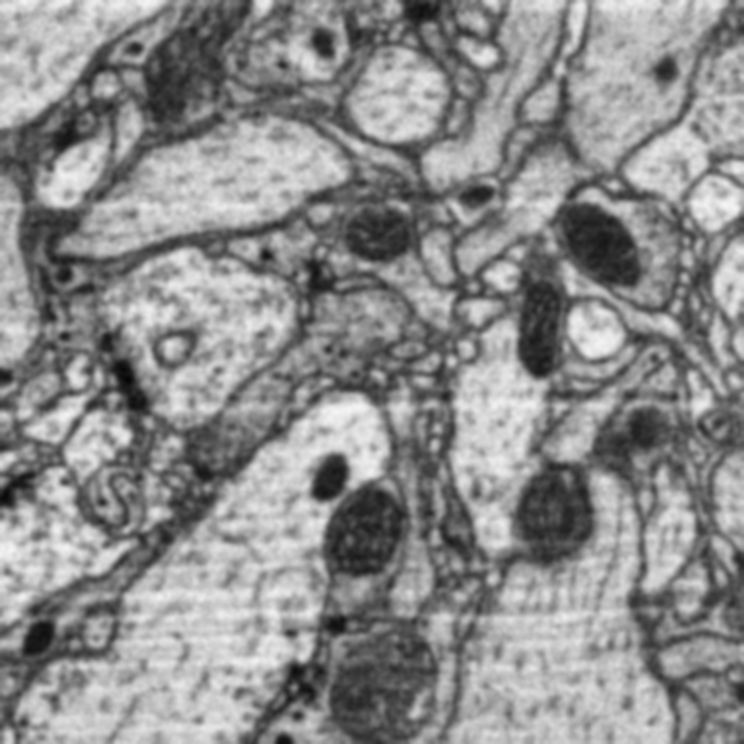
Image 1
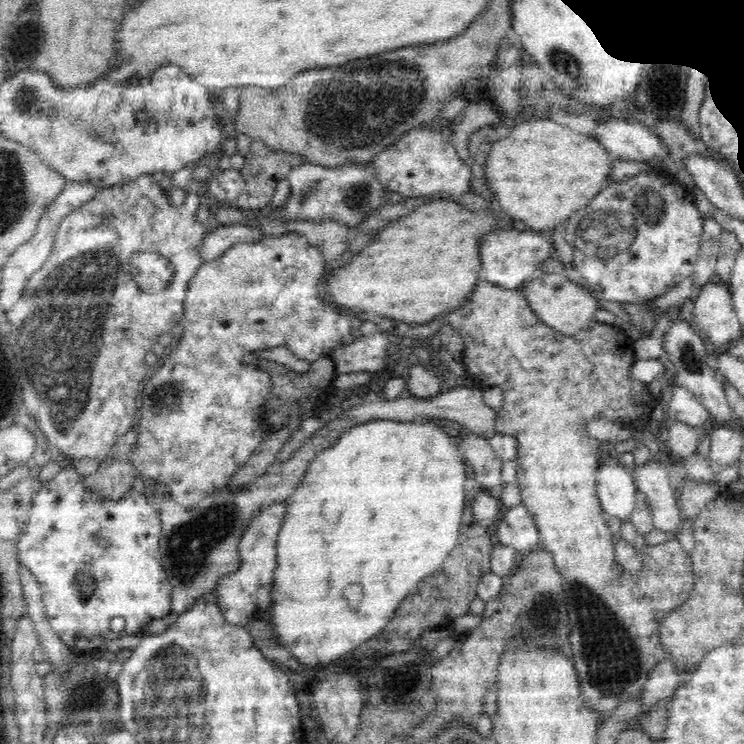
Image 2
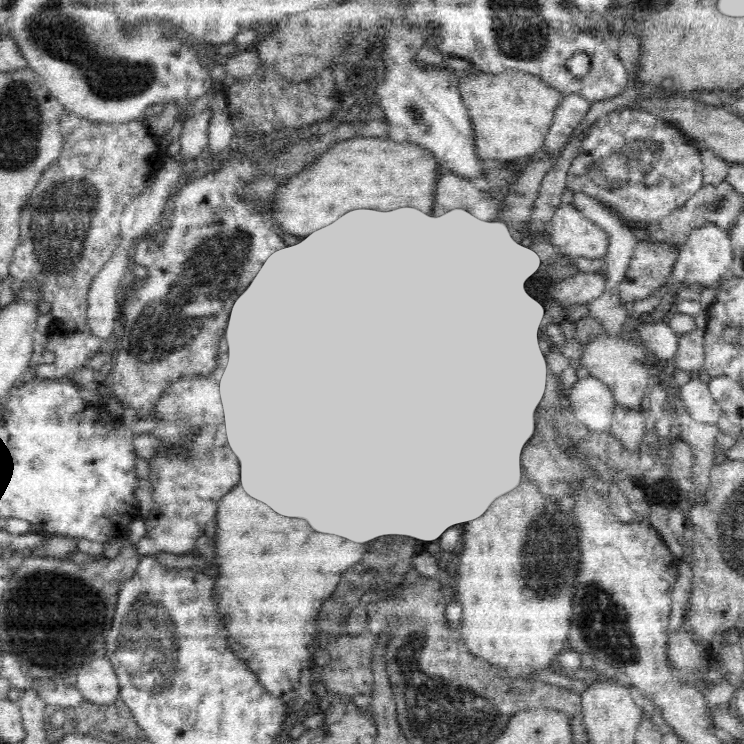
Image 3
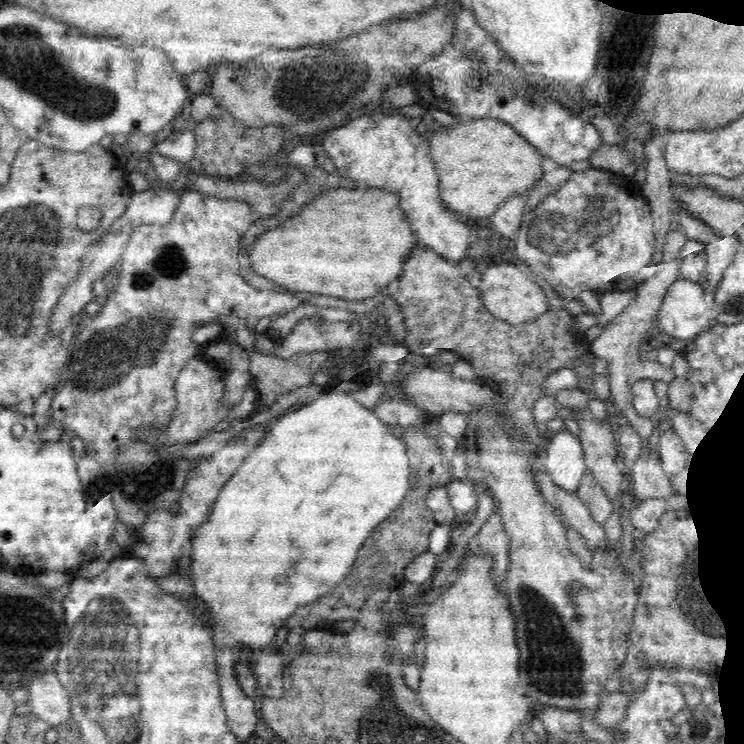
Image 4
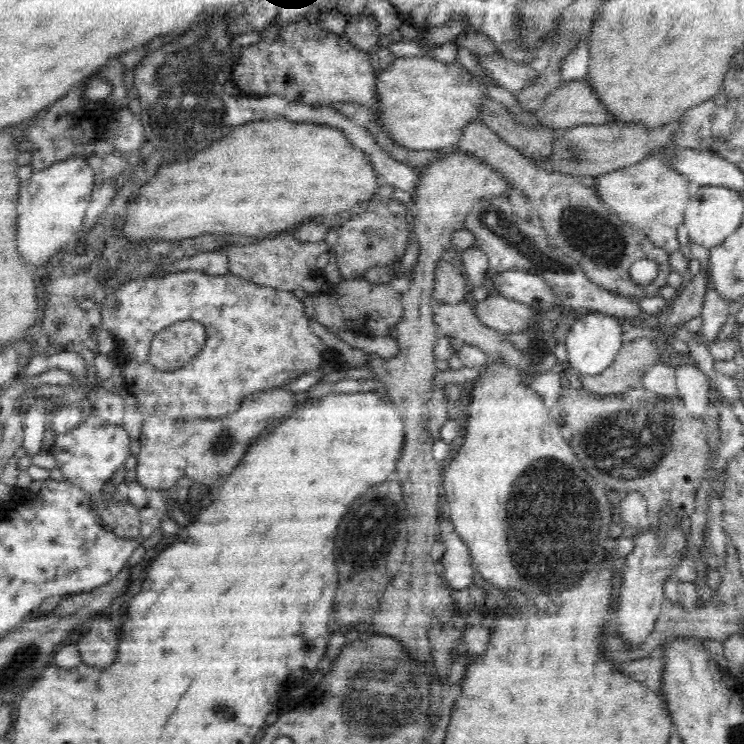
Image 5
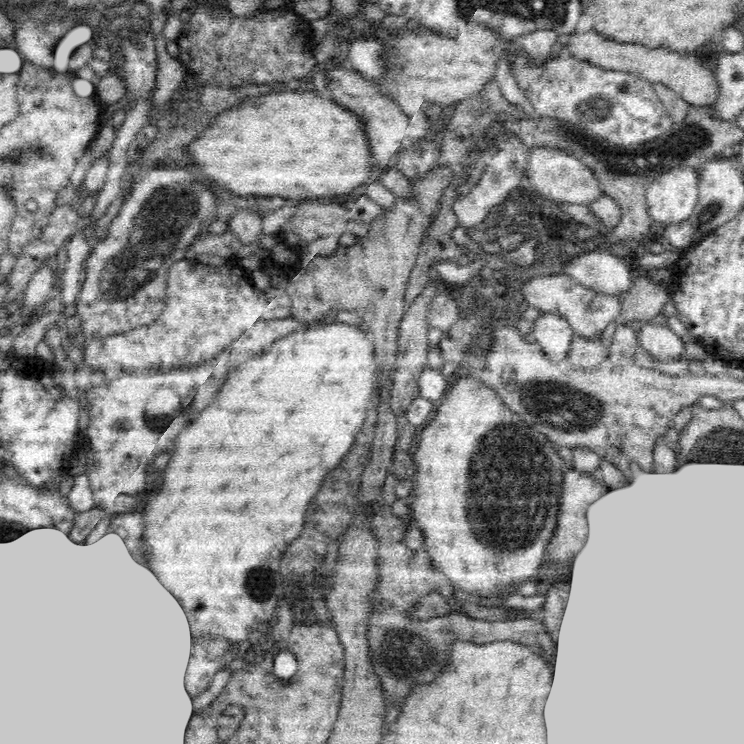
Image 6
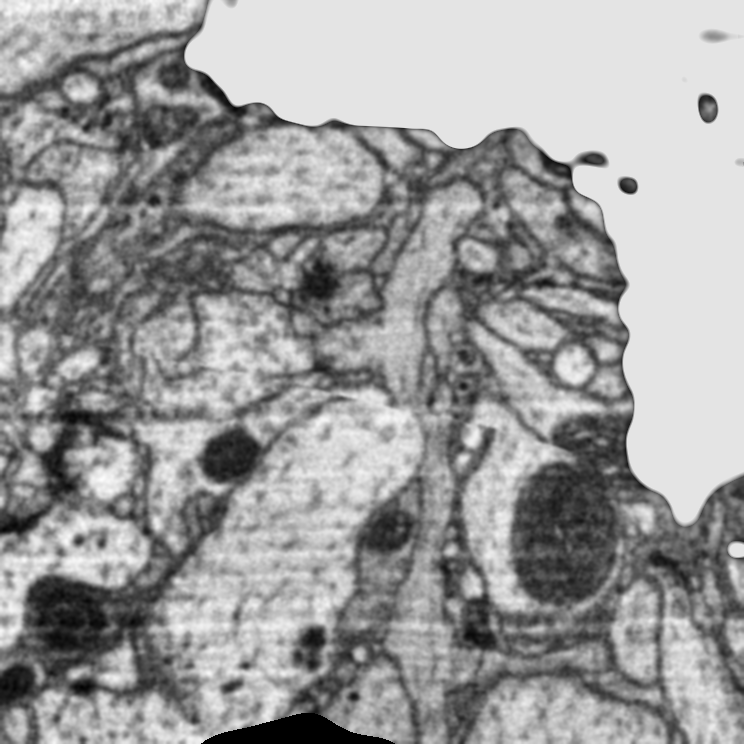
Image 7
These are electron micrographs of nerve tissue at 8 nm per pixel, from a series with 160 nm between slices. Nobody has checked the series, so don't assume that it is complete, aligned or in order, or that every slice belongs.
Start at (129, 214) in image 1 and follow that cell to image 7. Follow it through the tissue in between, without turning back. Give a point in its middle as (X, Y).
(312, 174)

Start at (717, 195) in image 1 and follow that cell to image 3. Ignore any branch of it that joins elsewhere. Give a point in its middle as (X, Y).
(705, 259)

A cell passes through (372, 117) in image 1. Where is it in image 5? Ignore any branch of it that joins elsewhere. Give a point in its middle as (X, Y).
(425, 105)

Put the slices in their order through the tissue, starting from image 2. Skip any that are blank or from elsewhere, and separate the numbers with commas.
2, 4, 3, 6, 7, 5, 1

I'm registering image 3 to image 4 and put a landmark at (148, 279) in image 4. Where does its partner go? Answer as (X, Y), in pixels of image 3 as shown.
(196, 246)

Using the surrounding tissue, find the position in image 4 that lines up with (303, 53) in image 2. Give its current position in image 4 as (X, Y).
(272, 29)

